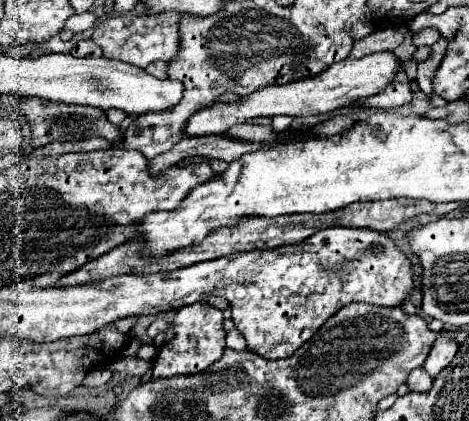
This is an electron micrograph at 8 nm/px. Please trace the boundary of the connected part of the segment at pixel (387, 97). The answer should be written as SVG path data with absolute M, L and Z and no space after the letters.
M401 71L395 81L383 91L383 93L377 93L369 99L363 99L359 103L363 103L365 107L379 107L379 109L391 109L391 107L399 107L399 105L405 105L411 101L411 85L409 85L409 79L407 75Z

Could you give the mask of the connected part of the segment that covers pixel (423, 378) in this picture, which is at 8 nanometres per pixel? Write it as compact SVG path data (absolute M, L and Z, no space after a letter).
M417 367L411 371L409 379L407 379L407 387L409 391L417 391L417 393L425 393L429 387L433 385L433 379L425 373L423 367Z

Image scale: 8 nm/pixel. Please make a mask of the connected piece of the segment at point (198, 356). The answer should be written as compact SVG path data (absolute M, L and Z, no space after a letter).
M199 301L193 305L185 305L177 311L173 319L175 337L167 341L157 357L153 359L153 375L151 379L167 379L179 375L193 375L205 371L213 361L221 359L225 353L225 329L223 329L223 313L211 307L207 301Z

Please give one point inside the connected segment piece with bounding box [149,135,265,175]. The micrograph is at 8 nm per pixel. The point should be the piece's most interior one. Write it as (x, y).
(215, 146)

